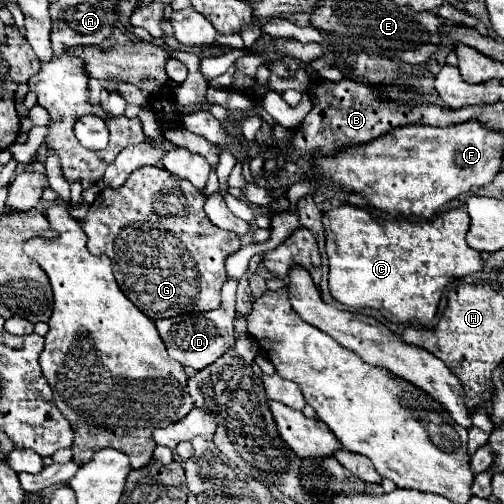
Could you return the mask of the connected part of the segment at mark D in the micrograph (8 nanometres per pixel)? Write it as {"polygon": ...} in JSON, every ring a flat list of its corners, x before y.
{"polygon":[[227,280,221,290,221,308,203,312,203,314,185,314,183,320,177,318,163,318,157,320,155,326,159,330,159,336,167,348,167,354,181,362,183,366,191,366,195,370,205,368,207,364,215,362,221,354,225,354,229,348,235,346,235,332,233,332,233,320,235,318,237,282]]}

